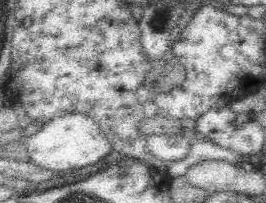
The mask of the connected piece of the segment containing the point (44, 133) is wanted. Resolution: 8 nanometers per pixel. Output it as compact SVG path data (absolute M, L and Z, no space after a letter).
M69 113L63 117L52 118L49 123L42 125L35 135L22 140L29 155L28 162L43 170L61 172L67 169L77 170L99 161L105 153L109 153L111 144L99 135L99 127L95 127L96 123L93 121L94 119L81 113Z

